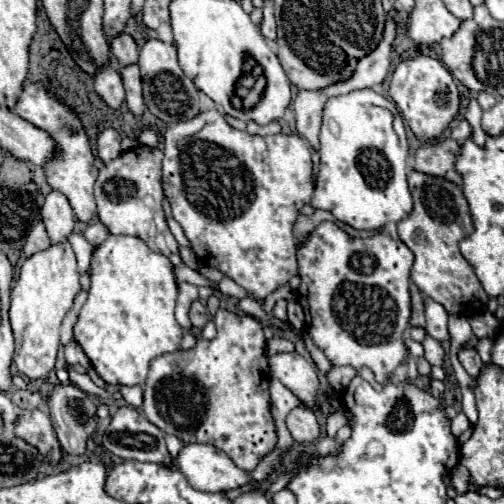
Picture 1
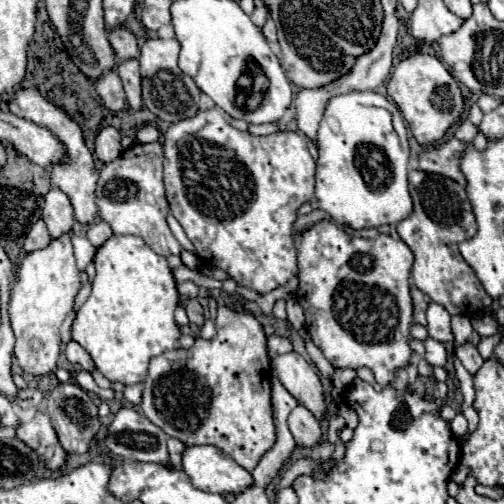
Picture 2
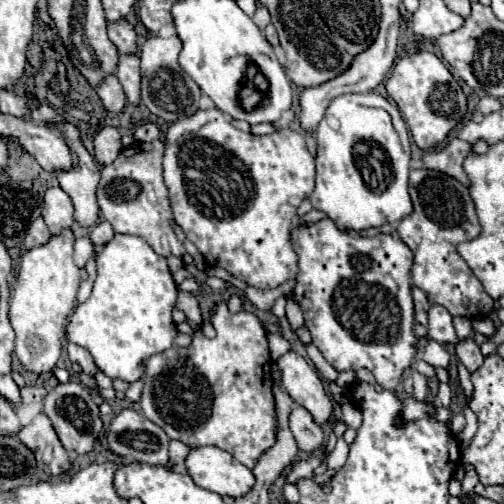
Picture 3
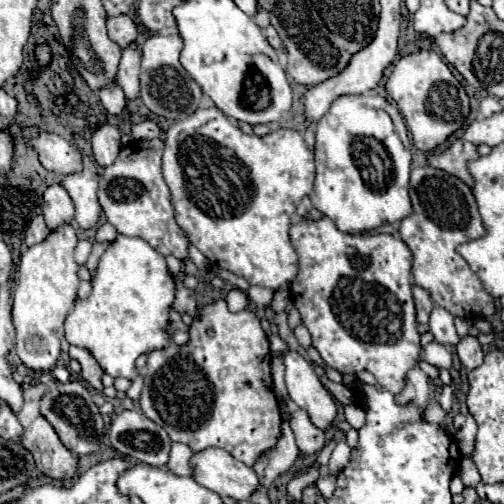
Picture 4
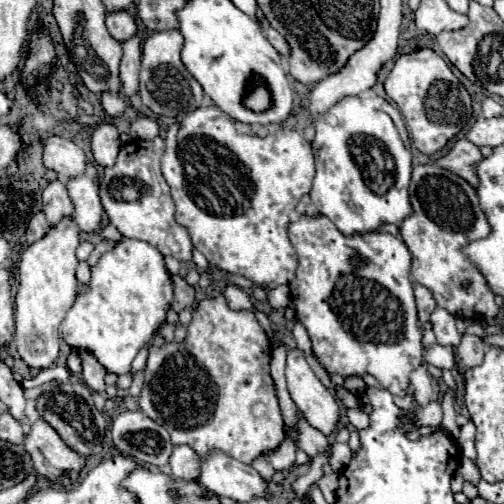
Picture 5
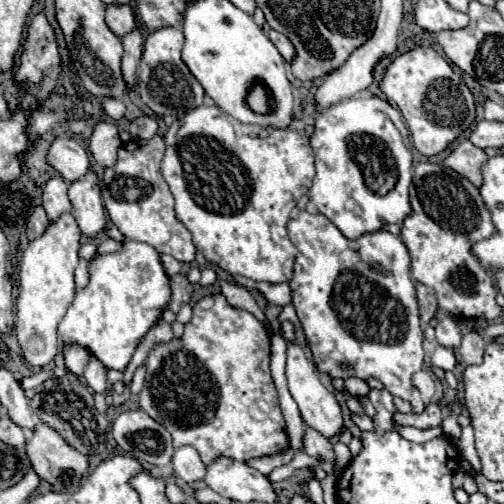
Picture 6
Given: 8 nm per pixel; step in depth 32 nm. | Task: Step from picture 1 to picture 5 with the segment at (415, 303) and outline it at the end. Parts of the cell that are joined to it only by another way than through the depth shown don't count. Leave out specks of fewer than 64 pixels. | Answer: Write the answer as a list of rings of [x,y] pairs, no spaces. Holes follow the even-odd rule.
[[[414,284],[414,298],[416,298],[416,308],[418,308],[418,320],[426,324],[430,320],[430,314],[436,308],[436,302],[432,300],[432,292],[428,292],[428,288],[420,284]]]

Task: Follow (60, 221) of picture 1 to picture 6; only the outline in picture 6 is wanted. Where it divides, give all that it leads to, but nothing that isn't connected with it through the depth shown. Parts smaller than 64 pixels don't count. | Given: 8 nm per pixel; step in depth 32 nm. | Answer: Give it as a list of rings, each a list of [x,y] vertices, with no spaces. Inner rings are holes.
[[[56,176],[48,180],[44,194],[42,194],[42,206],[48,214],[48,220],[58,220],[64,212],[72,212],[72,204],[68,200],[68,184]]]

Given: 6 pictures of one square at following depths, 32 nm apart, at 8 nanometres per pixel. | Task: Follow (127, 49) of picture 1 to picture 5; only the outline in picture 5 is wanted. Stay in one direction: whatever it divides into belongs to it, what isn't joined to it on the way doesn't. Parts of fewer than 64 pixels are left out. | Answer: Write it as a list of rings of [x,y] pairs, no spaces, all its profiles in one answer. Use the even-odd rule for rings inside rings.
[[[114,12],[114,14],[106,14],[106,26],[108,32],[114,40],[118,42],[126,42],[128,38],[136,36],[136,24],[134,18],[128,12]]]

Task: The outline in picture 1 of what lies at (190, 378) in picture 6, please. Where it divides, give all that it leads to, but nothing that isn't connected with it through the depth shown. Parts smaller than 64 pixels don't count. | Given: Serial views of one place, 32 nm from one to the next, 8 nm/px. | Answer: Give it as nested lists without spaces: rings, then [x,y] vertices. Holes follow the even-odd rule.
[[[224,308],[216,312],[214,324],[218,330],[214,340],[198,340],[192,350],[152,360],[142,410],[166,434],[178,436],[186,444],[212,444],[226,452],[238,468],[252,472],[278,440],[270,414],[270,368],[262,324],[252,316]]]

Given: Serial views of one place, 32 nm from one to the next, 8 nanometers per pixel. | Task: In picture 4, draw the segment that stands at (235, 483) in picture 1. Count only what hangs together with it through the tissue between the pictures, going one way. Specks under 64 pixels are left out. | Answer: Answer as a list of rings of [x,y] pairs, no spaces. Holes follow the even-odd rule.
[[[220,448],[194,452],[190,468],[192,478],[200,486],[220,494],[222,498],[230,496],[234,500],[246,500],[258,488],[258,476],[254,470]]]

